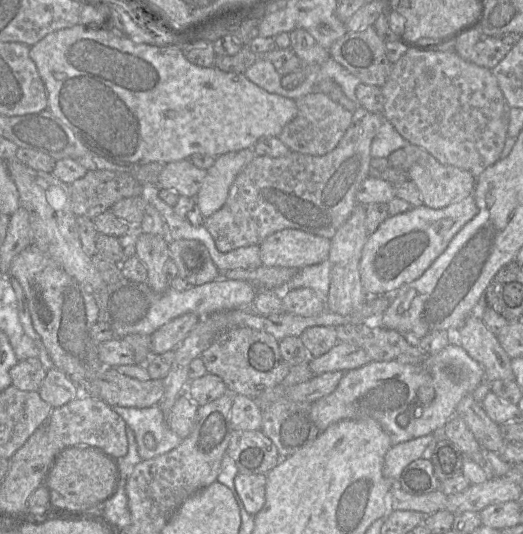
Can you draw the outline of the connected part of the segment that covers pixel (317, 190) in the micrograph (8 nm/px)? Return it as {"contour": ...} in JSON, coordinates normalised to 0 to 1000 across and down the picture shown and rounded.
{"contour":[[[685,199],[675,212],[675,219],[671,225],[671,232],[667,234],[665,242],[662,243],[658,255],[642,273],[639,281],[629,285],[618,292],[597,292],[587,288],[576,288],[568,285],[554,285],[551,290],[524,296],[514,292],[489,292],[472,311],[468,311],[459,324],[451,330],[449,337],[446,339],[436,371],[428,384],[407,403],[390,408],[388,423],[400,433],[403,442],[409,448],[411,459],[415,466],[424,472],[432,474],[444,468],[449,468],[459,463],[472,463],[480,459],[497,459],[512,442],[518,438],[537,433],[541,429],[568,429],[576,431],[593,438],[600,438],[606,442],[614,442],[625,448],[635,448],[642,438],[644,431],[663,414],[663,410],[673,401],[679,386],[683,384],[681,378],[681,360],[688,345],[706,331],[707,320],[707,301],[709,301],[709,270],[713,260],[723,249],[723,243],[736,225],[730,212],[711,212],[700,206],[698,202]]]}

